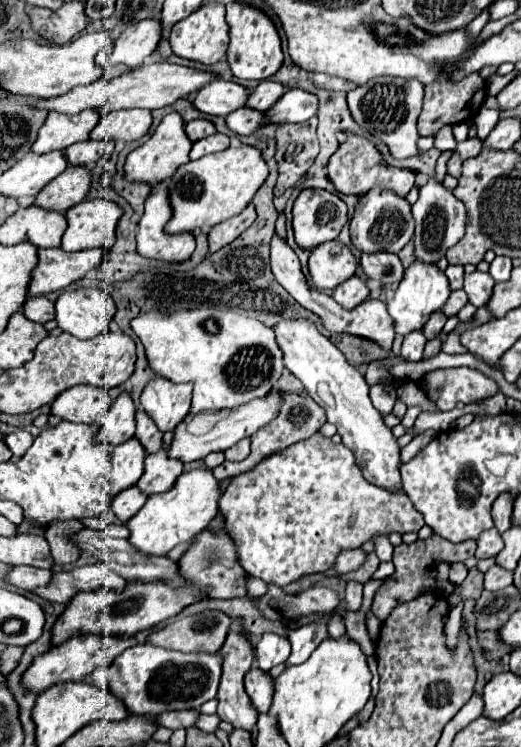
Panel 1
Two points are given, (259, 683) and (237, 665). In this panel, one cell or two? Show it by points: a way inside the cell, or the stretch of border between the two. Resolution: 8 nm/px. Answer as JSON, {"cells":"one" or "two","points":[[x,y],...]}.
{"cells":"two","points":[[254,669],[245,674],[244,687],[258,713]]}

